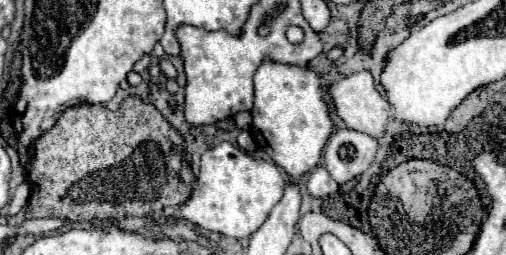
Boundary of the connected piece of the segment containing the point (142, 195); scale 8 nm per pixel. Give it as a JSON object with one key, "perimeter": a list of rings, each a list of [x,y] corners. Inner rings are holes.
{"perimeter":[[[128,96],[116,112],[92,104],[68,108],[56,126],[34,144],[34,160],[28,172],[34,194],[26,216],[104,222],[184,204],[196,178],[186,154],[172,140],[184,138],[156,106],[140,96]]]}

